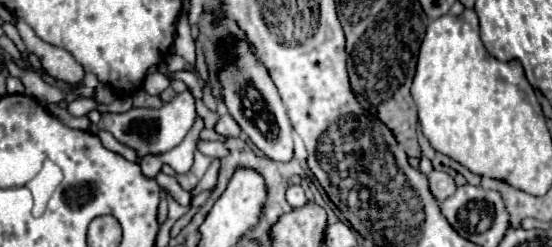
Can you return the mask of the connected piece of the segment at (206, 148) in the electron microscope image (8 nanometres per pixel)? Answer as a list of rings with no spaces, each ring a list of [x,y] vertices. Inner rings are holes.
[[[199,139],[197,149],[203,154],[214,158],[223,158],[229,154],[224,145],[216,141],[202,141]]]

